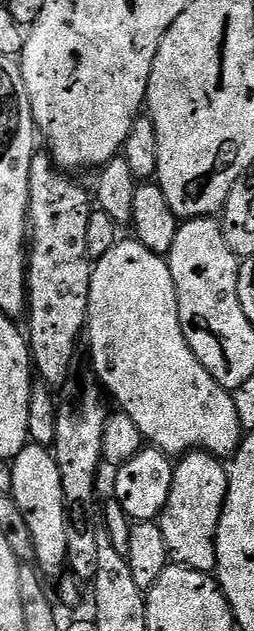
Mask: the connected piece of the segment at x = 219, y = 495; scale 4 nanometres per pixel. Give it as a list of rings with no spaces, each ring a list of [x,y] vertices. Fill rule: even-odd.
[[[191,451],[176,460],[173,469],[171,497],[167,497],[167,505],[161,518],[163,541],[167,541],[170,560],[176,566],[195,569],[196,571],[216,572],[217,569],[217,530],[221,514],[225,508],[225,498],[229,492],[229,473],[226,464],[218,456],[208,451]]]

